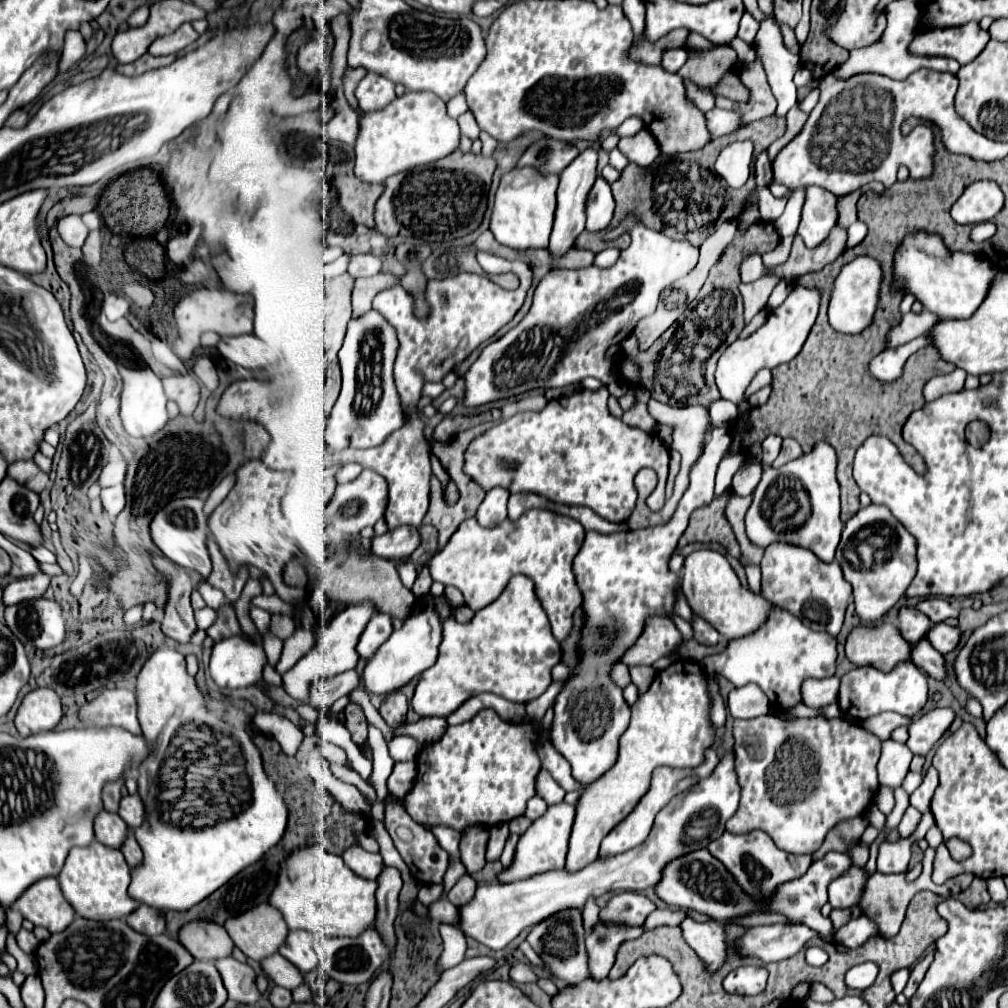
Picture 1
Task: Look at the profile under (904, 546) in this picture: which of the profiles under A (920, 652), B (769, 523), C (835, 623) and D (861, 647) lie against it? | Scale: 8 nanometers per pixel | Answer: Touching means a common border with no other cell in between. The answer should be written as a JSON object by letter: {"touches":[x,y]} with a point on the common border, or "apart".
{"A":"apart","B":{"touches":[840,536]},"C":{"touches":[845,577]},"D":{"touches":[872,624]}}

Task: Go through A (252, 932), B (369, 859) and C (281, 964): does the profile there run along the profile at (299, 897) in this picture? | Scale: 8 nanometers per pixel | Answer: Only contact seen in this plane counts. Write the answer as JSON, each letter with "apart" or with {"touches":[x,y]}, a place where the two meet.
{"A":{"touches":[279,912]},"B":{"touches":[353,871]},"C":"apart"}

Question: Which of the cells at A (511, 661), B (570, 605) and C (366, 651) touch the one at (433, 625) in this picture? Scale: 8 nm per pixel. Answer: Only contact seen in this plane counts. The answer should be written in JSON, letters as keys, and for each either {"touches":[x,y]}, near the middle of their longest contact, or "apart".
{"A":{"touches":[438,650]},"B":{"touches":[440,582]},"C":{"touches":[381,645]}}

